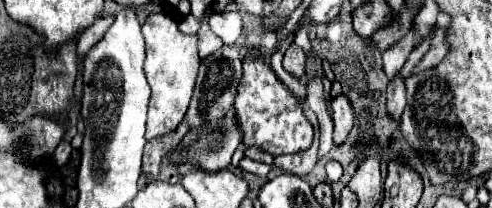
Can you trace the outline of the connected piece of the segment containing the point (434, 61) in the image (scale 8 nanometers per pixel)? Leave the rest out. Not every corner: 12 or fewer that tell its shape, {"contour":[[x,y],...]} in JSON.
{"contour":[[436,30],[430,50],[414,66],[412,74],[438,66],[446,56],[446,34]]}

